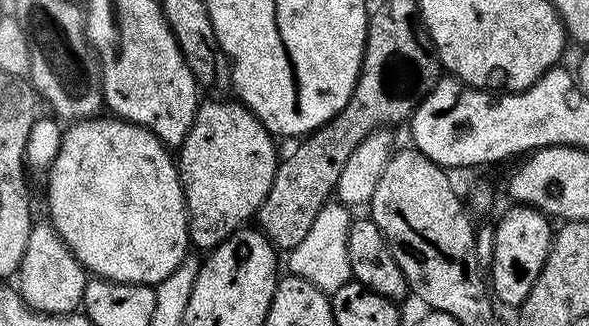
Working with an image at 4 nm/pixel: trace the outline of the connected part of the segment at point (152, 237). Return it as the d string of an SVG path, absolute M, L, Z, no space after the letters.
M112 114L79 120L64 129L61 149L47 173L48 219L86 273L120 284L156 286L183 262L191 248L189 213L185 207L185 191L181 188L181 174L169 152L154 132Z

